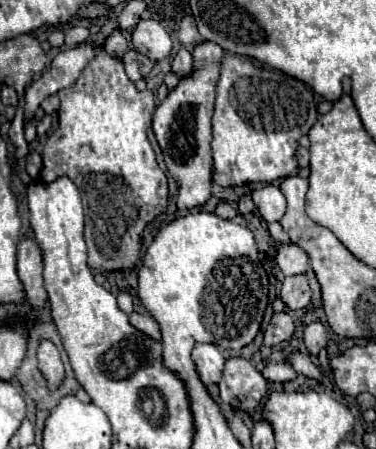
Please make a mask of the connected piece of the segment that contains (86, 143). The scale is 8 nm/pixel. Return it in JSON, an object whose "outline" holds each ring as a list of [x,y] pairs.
{"outline":[[[99,49],[99,53],[87,63],[87,67],[81,71],[81,77],[75,81],[75,85],[67,87],[67,89],[61,89],[59,93],[59,113],[57,113],[57,119],[59,119],[59,127],[57,127],[57,133],[51,133],[45,147],[43,147],[43,169],[41,169],[41,181],[43,183],[53,183],[55,179],[59,177],[69,177],[81,191],[83,195],[83,203],[85,203],[85,241],[87,241],[87,265],[91,269],[97,269],[97,271],[119,271],[119,269],[133,269],[135,263],[139,261],[139,249],[141,249],[141,233],[143,229],[147,227],[149,221],[153,221],[157,215],[161,215],[165,209],[167,209],[167,177],[165,173],[161,171],[159,163],[157,163],[157,157],[155,157],[155,151],[147,139],[147,129],[151,127],[151,117],[153,117],[153,111],[156,109],[155,95],[152,91],[138,91],[135,89],[135,83],[129,81],[125,69],[123,69],[123,63],[119,57],[115,55],[109,55],[105,49]]]}

